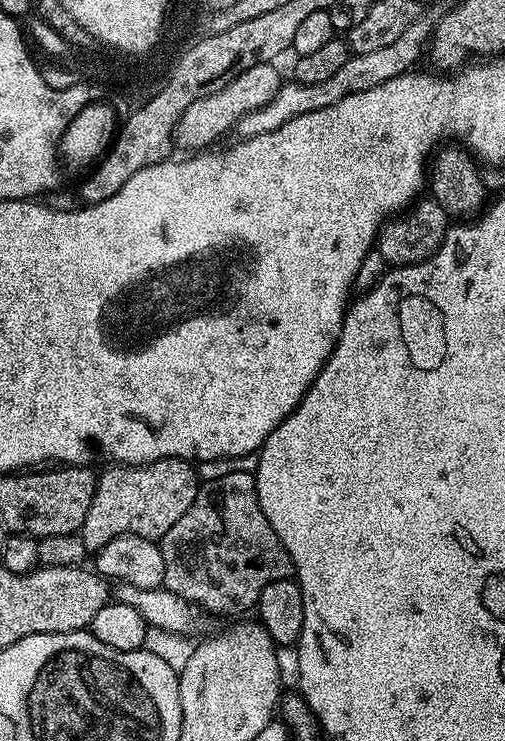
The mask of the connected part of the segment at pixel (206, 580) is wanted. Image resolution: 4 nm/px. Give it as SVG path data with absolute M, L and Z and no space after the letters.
M250 472L226 474L226 478L201 483L200 493L194 498L190 510L186 510L170 530L166 530L158 543L162 550L162 563L166 565L164 587L205 613L225 612L232 616L247 608L255 609L267 584L289 579L294 572L286 546L278 534L274 534L274 526L270 526L266 514L262 514L256 493L256 477Z

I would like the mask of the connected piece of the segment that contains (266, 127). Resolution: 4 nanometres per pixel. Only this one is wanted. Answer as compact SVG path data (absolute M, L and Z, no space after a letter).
M421 18L417 24L410 26L410 30L406 30L402 34L402 38L398 38L398 42L390 42L390 46L386 46L382 50L374 50L374 54L353 55L346 62L346 66L342 66L342 70L338 70L338 74L334 74L334 78L326 78L326 82L318 82L314 86L295 82L281 83L278 94L274 94L274 98L270 98L270 102L266 102L266 106L242 117L236 124L235 131L241 132L239 135L247 138L278 130L278 126L290 122L290 118L310 114L314 110L322 110L326 106L338 102L344 96L349 96L351 92L370 90L370 86L378 86L390 78L401 76L403 72L411 72L417 67L416 59L419 56L421 59L422 53L427 49L429 43L430 24L427 24L427 19Z

